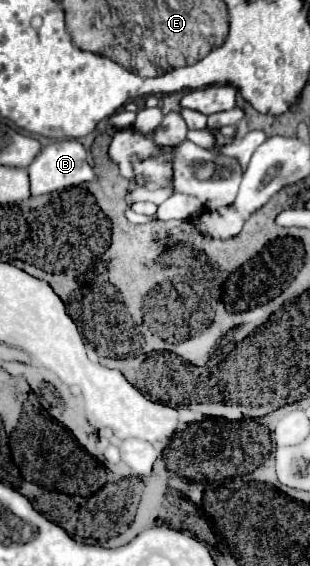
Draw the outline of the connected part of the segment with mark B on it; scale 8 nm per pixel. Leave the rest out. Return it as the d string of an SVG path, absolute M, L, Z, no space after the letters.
M58 140L44 146L38 156L28 166L30 174L30 192L32 196L42 196L48 192L64 190L70 186L78 186L80 182L90 182L94 178L94 170L86 160L86 150L78 140Z

